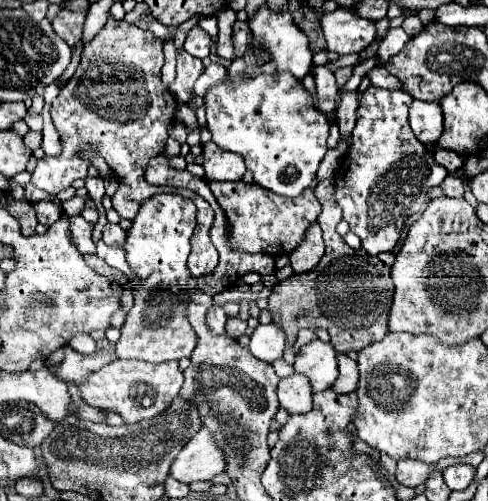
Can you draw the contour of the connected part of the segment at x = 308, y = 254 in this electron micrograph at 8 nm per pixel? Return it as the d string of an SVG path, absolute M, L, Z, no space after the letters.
M313 226L309 230L307 238L297 246L297 250L293 250L289 254L289 264L295 274L305 274L319 264L323 252L325 252L325 244L321 238L321 230L317 226Z

